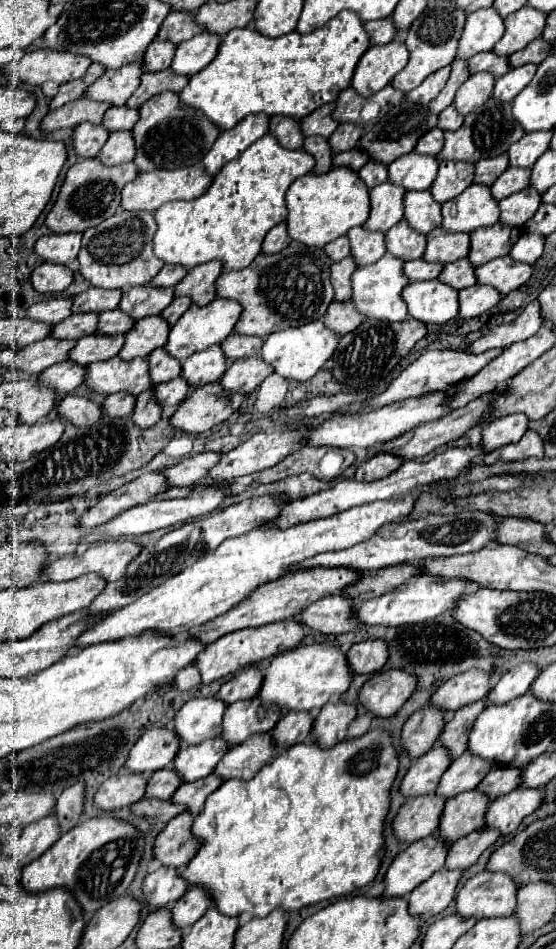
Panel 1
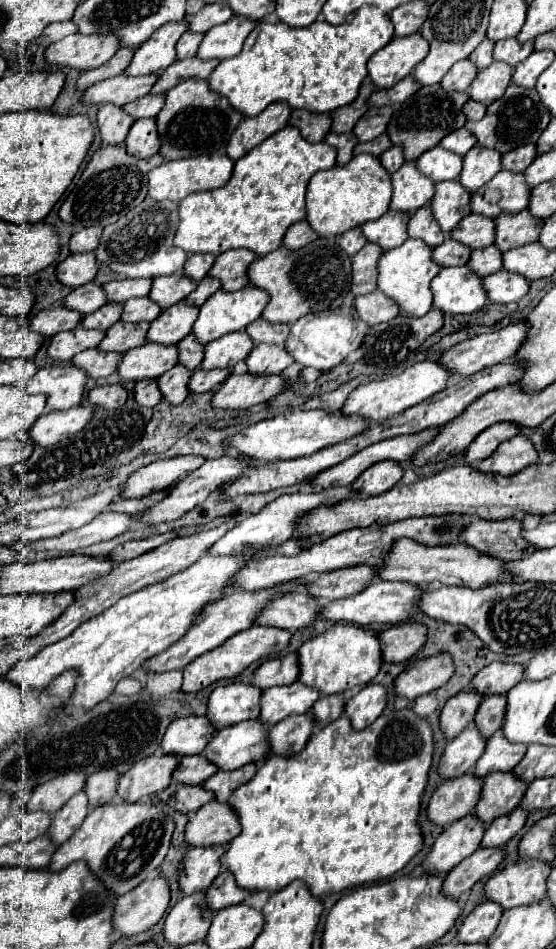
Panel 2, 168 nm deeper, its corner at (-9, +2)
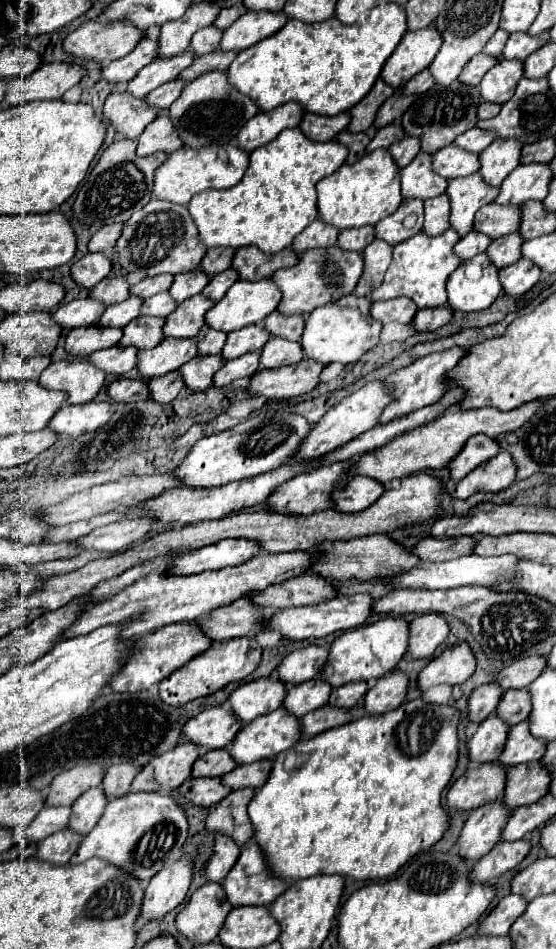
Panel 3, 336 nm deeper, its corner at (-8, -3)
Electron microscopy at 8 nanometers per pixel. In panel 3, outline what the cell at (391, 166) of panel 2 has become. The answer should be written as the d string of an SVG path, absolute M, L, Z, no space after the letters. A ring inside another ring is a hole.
M405 137L405 139L397 141L397 143L393 143L393 145L389 147L389 153L391 153L391 157L395 159L397 167L403 169L403 167L409 165L409 161L419 153L419 139L415 139L415 137Z

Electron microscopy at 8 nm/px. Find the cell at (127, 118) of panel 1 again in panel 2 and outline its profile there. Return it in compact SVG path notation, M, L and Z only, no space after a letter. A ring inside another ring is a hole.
M146 94L146 96L126 104L124 110L128 114L132 114L134 118L150 118L150 116L156 116L162 110L164 102L166 102L164 94Z

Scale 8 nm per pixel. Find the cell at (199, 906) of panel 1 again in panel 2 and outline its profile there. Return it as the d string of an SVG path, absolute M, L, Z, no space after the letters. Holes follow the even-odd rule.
M222 870L220 876L208 888L206 900L208 900L208 908L212 908L216 912L216 910L222 910L224 906L234 906L234 904L244 902L250 894L252 892L248 892L236 884L230 870Z

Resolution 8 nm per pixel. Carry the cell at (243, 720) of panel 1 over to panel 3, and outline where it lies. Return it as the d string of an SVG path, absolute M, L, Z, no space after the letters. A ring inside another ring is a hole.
M319 679L291 685L291 687L287 687L283 709L295 717L303 717L305 713L327 705L329 693L331 693L331 687Z

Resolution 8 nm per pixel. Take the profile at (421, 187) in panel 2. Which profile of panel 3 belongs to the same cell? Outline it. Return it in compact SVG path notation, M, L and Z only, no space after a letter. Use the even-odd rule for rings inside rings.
M419 153L407 167L401 169L401 195L403 199L433 199L443 195L447 181L435 175L431 155Z

